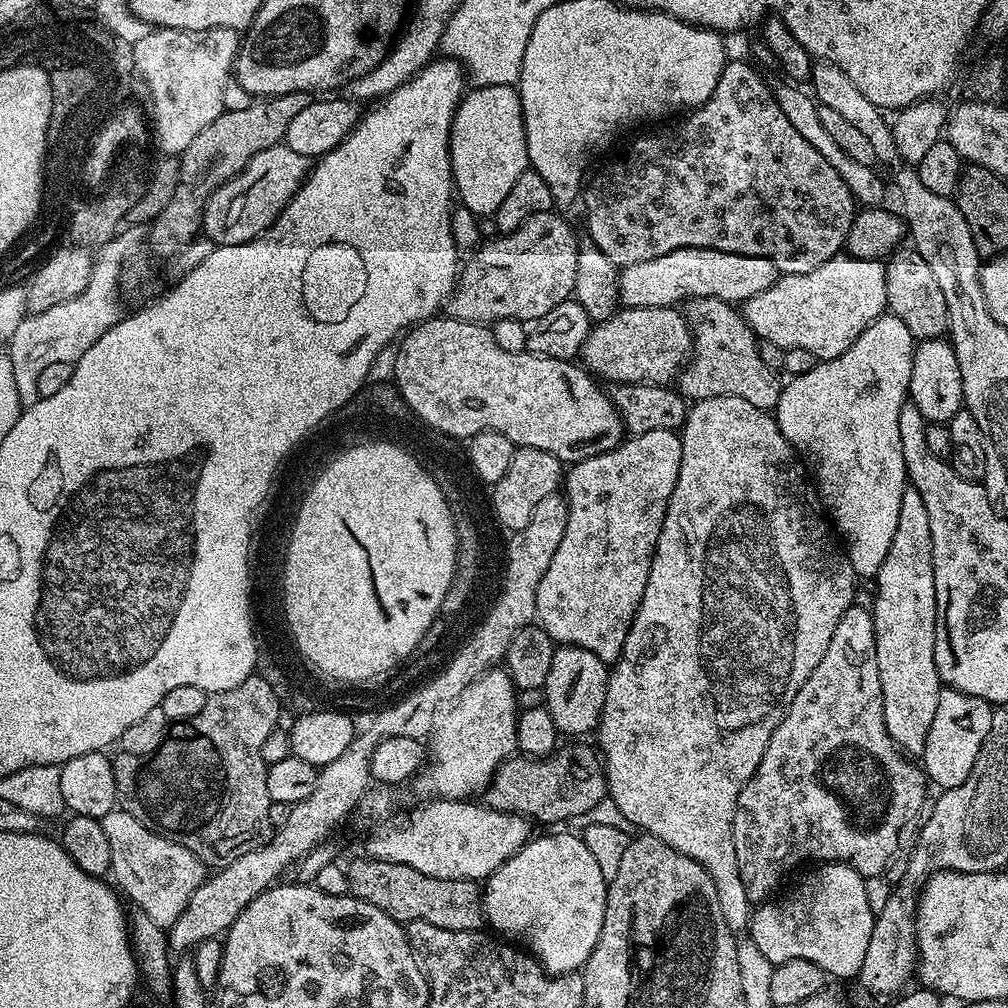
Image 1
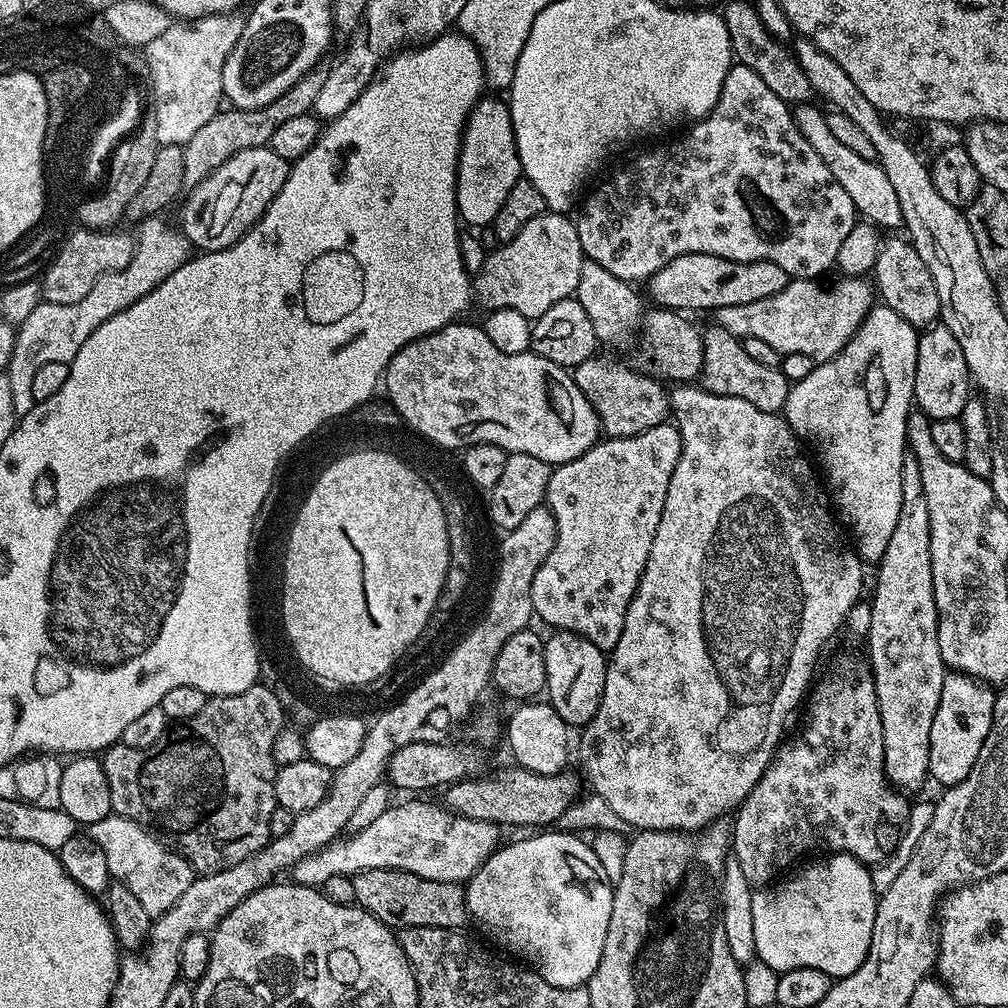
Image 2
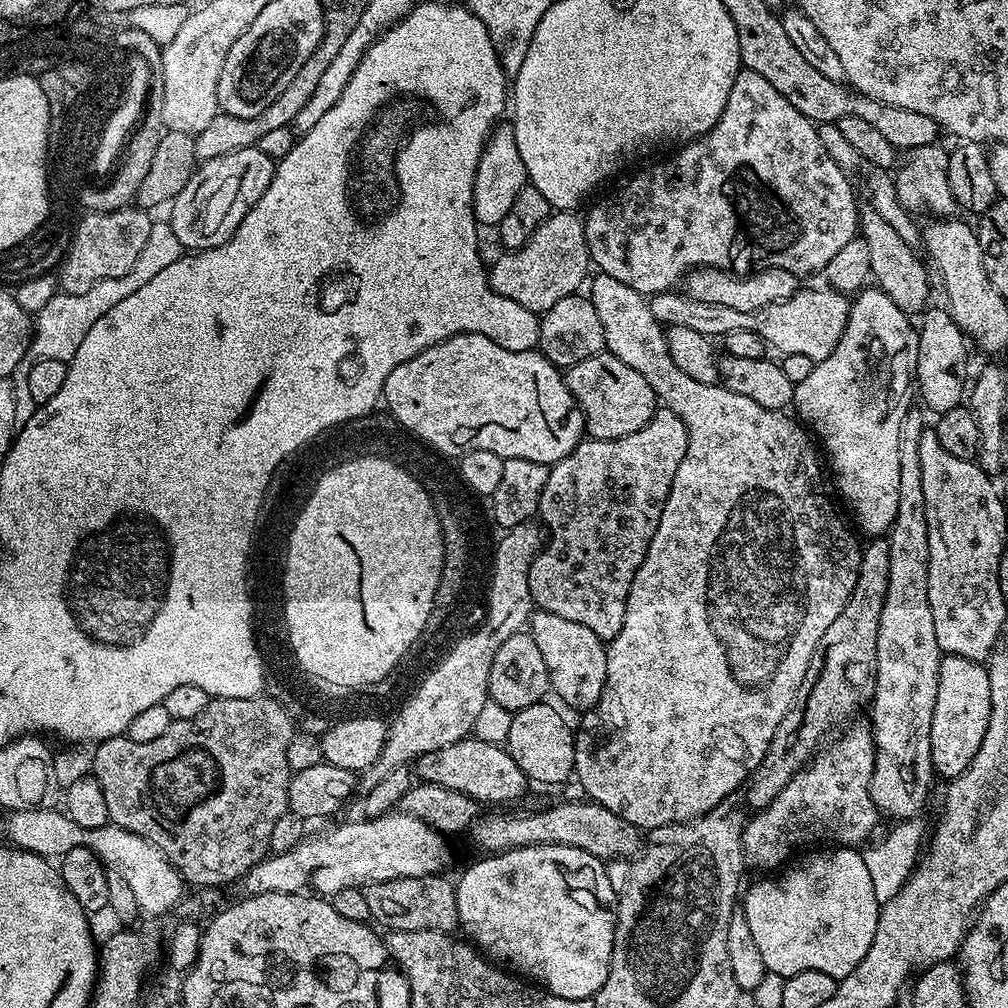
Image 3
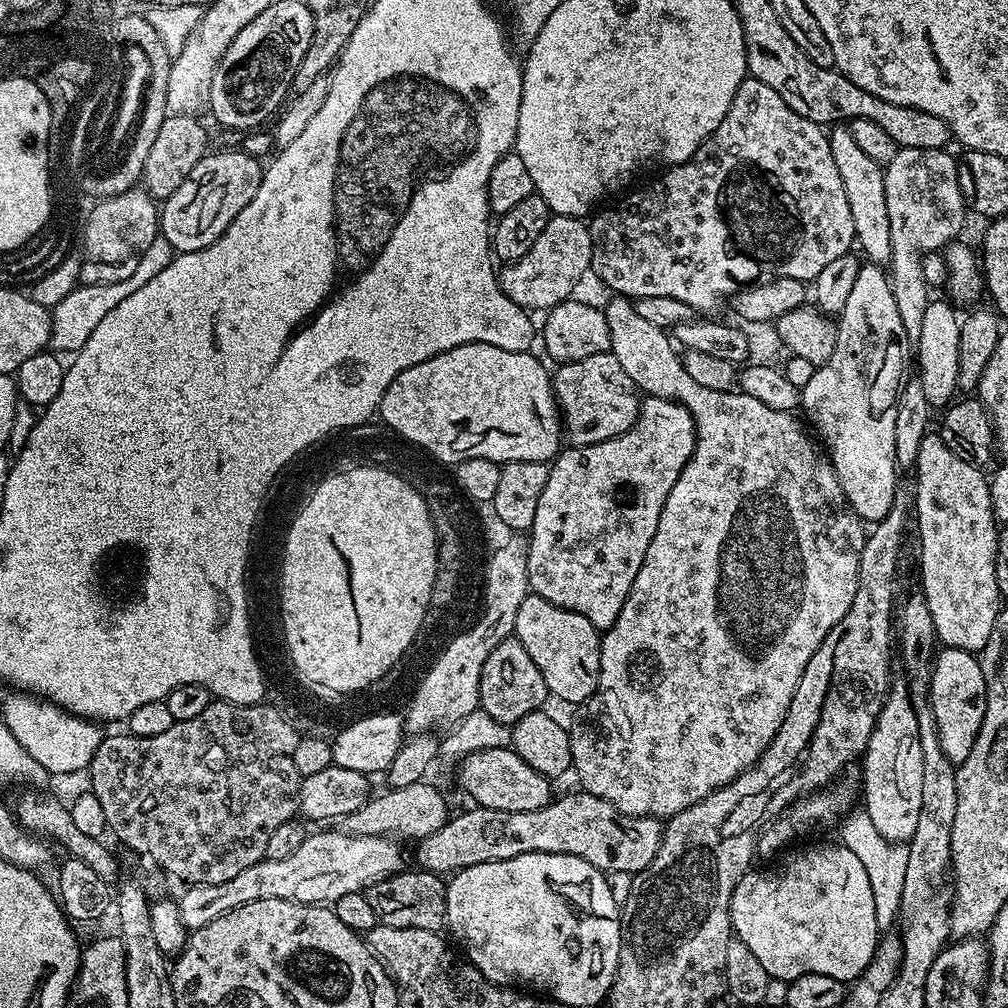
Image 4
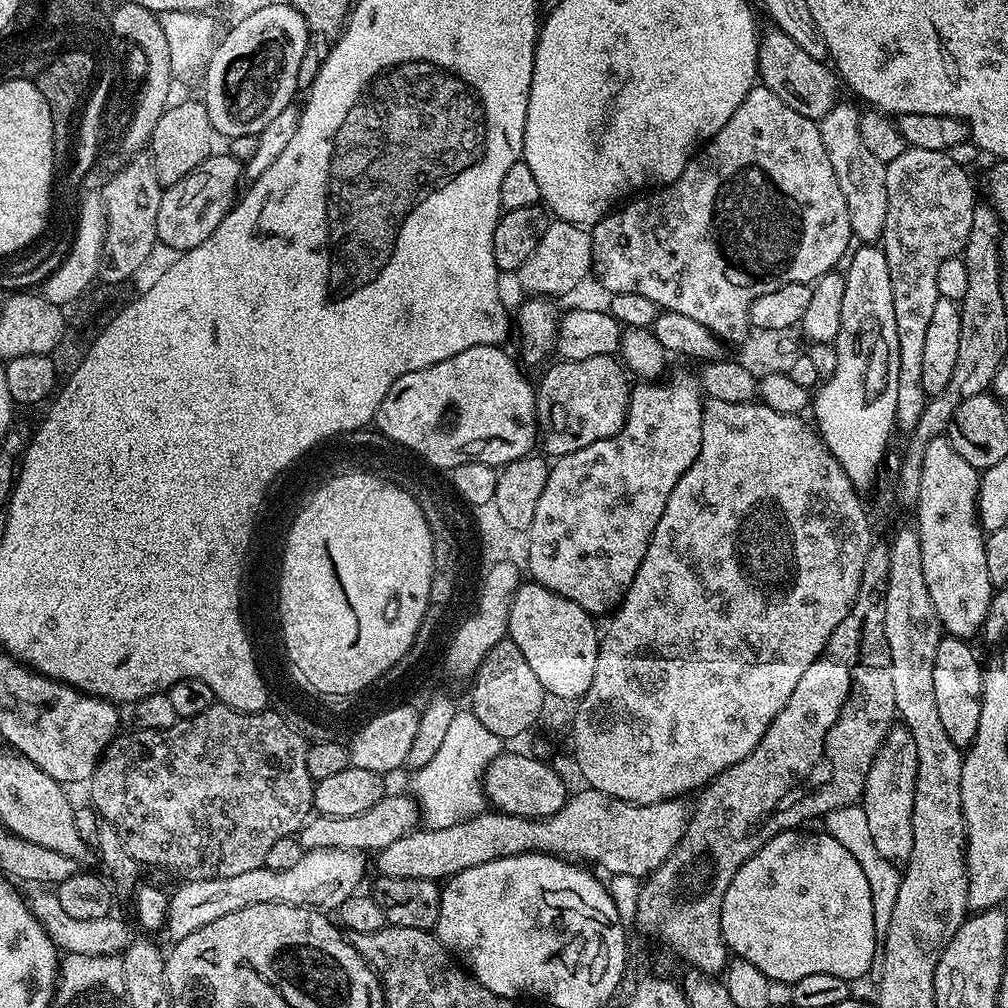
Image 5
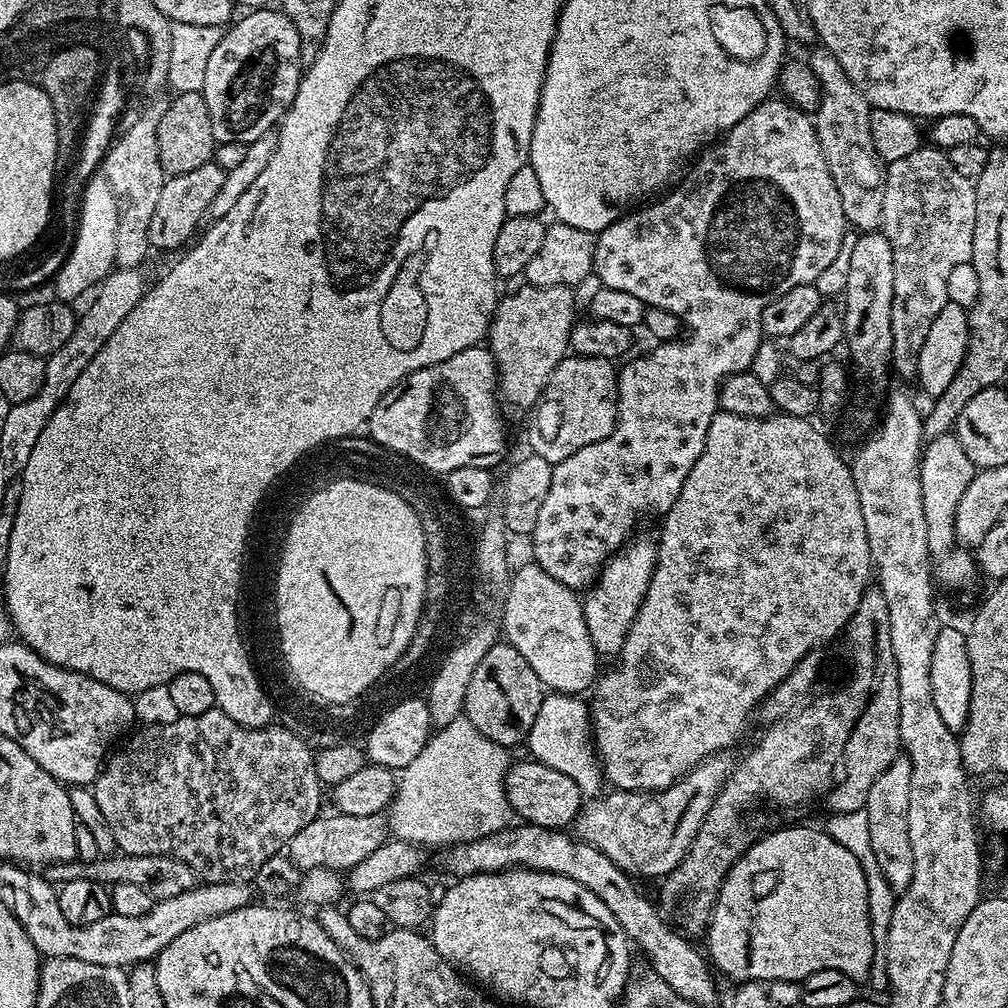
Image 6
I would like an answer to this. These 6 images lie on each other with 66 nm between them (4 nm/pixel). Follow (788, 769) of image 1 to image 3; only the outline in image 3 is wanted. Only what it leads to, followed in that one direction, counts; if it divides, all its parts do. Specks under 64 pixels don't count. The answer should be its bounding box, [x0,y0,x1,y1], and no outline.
[742,723,882,873]

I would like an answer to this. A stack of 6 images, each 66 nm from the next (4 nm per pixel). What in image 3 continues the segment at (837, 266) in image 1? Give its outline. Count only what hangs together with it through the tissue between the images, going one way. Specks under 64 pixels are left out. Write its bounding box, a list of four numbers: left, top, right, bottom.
[648,286,850,361]

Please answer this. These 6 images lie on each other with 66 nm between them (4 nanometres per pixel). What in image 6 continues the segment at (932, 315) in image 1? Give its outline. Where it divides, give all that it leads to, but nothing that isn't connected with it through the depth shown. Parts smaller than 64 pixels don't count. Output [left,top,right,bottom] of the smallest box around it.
[806,46,888,233]

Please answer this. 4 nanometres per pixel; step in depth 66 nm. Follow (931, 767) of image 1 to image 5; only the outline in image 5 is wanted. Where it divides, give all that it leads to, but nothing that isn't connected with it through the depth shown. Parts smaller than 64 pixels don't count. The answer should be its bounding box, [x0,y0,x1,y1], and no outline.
[934,635,984,750]

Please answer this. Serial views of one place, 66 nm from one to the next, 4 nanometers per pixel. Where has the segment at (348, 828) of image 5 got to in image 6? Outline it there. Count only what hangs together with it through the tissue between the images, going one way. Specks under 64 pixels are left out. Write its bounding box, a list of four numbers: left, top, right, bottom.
[286,814,386,870]

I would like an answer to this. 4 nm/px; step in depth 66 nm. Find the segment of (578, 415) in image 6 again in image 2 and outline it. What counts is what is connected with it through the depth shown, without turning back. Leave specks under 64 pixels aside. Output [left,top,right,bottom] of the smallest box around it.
[574,354,670,438]

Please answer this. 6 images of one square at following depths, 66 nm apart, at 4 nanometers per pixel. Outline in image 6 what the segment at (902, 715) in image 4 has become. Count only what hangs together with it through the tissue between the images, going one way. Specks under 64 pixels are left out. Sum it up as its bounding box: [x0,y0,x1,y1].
[863,755,914,894]

